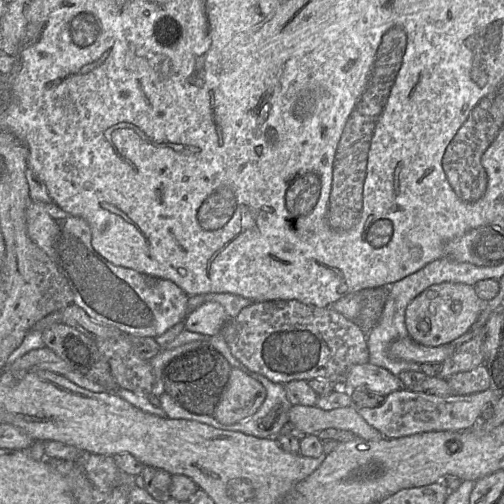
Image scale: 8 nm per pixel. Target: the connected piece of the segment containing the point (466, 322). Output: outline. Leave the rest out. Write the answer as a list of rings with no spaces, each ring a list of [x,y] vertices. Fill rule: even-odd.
[[[445,282],[435,284],[421,292],[407,306],[405,326],[409,337],[423,346],[438,347],[450,343],[470,330],[484,309],[485,301],[481,300],[472,285]]]

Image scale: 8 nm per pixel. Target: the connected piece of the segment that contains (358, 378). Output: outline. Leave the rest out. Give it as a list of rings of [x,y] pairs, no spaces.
[[[370,363],[354,365],[348,371],[342,388],[349,391],[365,388],[383,396],[403,389],[399,377]]]

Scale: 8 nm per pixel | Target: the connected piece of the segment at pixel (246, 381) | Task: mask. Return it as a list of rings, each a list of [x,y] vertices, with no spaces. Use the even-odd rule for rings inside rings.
[[[231,368],[226,386],[214,410],[214,418],[231,425],[252,416],[266,398],[266,389],[238,368]]]

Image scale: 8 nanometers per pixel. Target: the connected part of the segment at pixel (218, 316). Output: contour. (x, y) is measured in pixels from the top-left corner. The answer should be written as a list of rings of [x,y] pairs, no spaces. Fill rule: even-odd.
[[[214,301],[206,302],[187,314],[184,319],[185,329],[208,336],[220,334],[229,319],[224,307]]]

